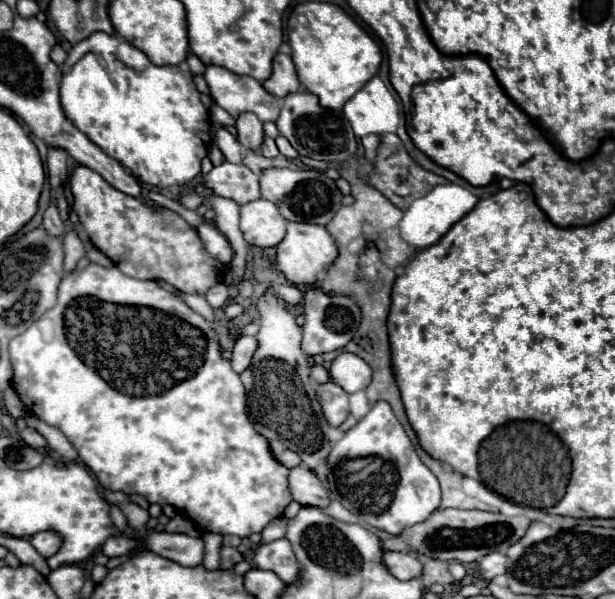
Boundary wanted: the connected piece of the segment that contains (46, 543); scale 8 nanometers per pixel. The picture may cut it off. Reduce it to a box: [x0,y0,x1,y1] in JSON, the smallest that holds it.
[31,532,61,558]

